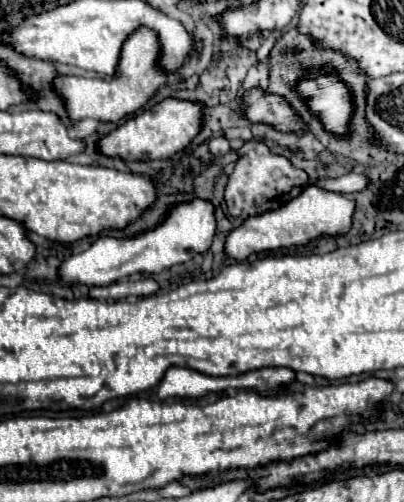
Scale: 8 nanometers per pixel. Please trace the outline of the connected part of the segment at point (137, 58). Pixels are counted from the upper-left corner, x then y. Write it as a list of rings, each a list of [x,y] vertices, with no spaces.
[[[137,29],[123,45],[119,69],[111,81],[103,81],[99,77],[81,77],[81,75],[63,75],[55,79],[55,89],[65,99],[65,109],[71,119],[81,121],[85,117],[93,117],[99,121],[119,121],[123,115],[135,113],[139,107],[145,105],[145,101],[167,83],[177,81],[175,77],[165,75],[157,67],[159,57],[159,43],[157,35],[151,29]]]

